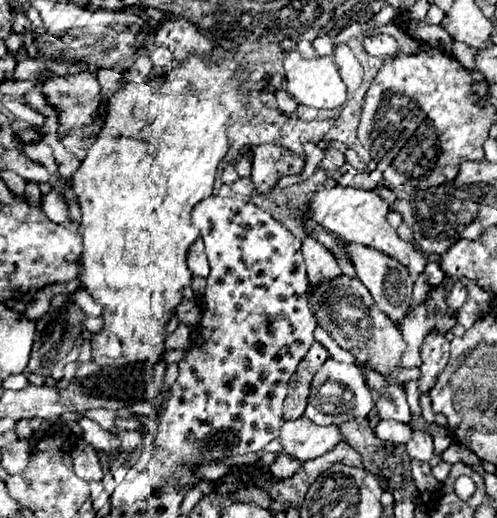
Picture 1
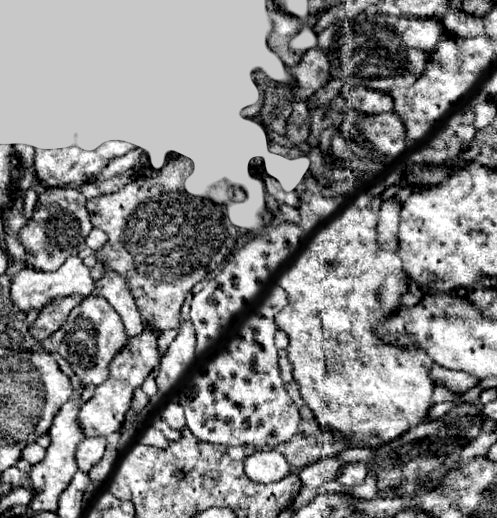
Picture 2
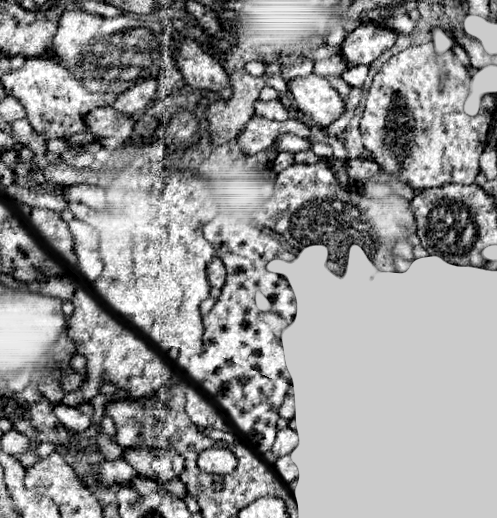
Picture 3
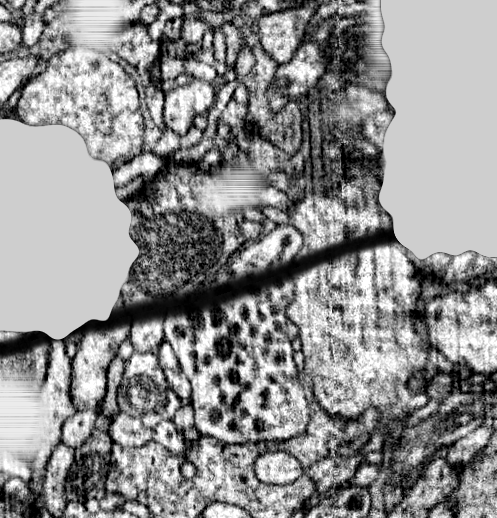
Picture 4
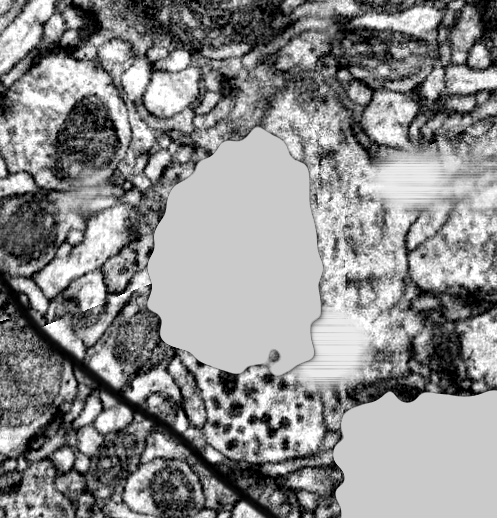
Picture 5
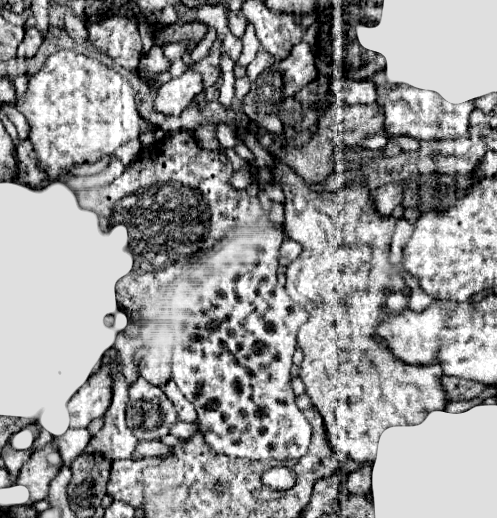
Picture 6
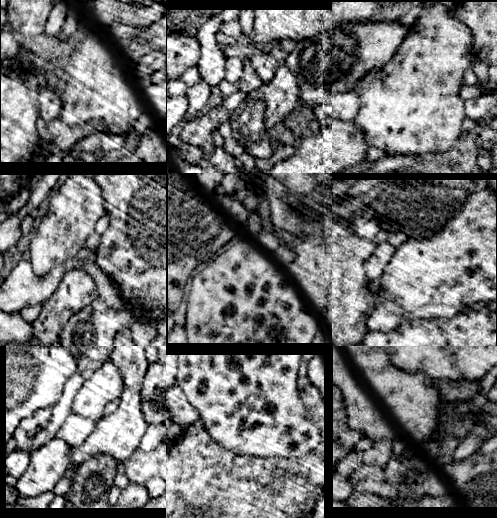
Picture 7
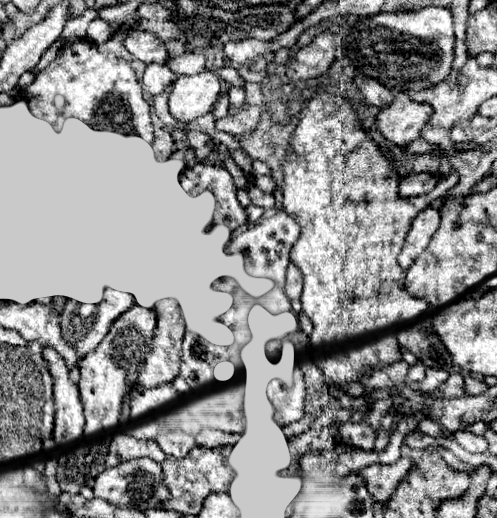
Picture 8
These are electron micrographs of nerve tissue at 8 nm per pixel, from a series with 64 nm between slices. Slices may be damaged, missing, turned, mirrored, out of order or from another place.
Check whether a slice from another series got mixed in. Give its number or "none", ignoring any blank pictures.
none

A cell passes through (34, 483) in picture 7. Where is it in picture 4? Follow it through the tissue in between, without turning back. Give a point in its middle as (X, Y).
(54, 403)

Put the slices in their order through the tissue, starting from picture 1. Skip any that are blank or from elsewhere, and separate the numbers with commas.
1, 5, 8, 3, 4, 2, 6, 7

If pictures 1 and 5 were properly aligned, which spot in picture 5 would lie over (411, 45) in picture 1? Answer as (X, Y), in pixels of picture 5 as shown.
(75, 55)

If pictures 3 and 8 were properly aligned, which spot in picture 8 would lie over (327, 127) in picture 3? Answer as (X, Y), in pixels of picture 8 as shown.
(181, 130)

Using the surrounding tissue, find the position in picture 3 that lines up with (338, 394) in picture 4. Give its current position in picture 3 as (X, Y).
(155, 390)

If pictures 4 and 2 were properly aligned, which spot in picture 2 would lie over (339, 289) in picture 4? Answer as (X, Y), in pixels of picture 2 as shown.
(331, 296)

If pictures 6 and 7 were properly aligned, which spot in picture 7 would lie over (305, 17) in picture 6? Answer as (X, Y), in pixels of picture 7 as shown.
(290, 37)

